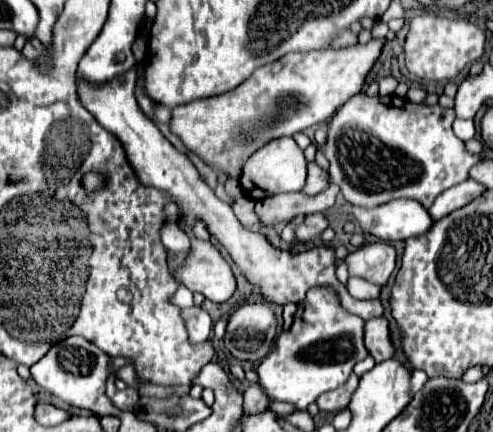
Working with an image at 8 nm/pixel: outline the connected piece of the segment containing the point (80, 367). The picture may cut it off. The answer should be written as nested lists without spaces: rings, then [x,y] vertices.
[[[70,336],[70,338],[60,340],[36,364],[30,366],[30,374],[38,386],[42,386],[50,394],[58,396],[66,404],[94,412],[98,416],[118,414],[118,408],[104,394],[104,384],[106,384],[108,372],[110,372],[108,356],[98,346],[94,346],[92,342],[88,342],[82,336]]]

